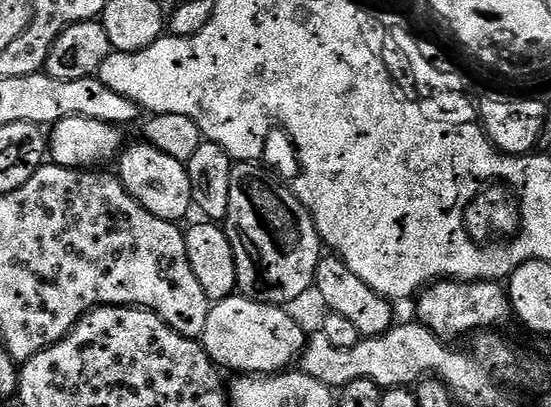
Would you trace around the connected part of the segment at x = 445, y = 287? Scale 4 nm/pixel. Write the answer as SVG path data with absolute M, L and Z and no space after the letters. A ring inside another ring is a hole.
M441 280L420 291L415 299L415 317L421 326L445 340L456 340L463 334L475 335L485 328L496 328L503 318L513 317L505 287L499 281L458 282Z

